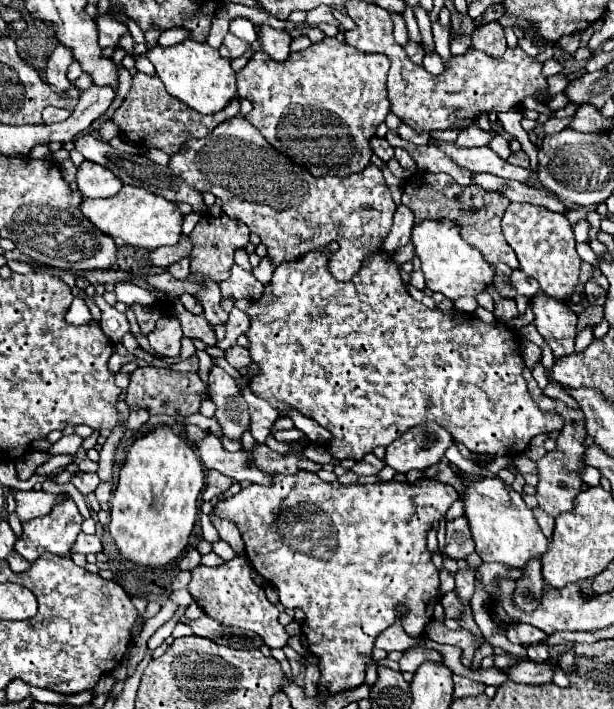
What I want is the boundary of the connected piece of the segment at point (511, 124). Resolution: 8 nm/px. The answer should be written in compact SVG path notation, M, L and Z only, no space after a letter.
M521 110L501 112L501 114L497 114L497 118L499 118L499 122L503 124L503 130L505 130L507 134L515 136L515 138L521 142L523 150L529 154L531 170L536 172L538 167L537 148L535 148L535 146L533 146L533 142L529 140L529 134L527 134L527 132L521 128L521 120L523 120Z

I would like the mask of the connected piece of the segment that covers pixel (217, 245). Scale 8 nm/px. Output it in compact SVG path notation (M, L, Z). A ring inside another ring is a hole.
M227 214L221 218L215 216L203 216L195 230L191 232L191 240L195 242L195 248L191 252L191 274L203 274L215 282L223 282L229 278L233 262L233 254L237 248L243 248L249 244L249 228L239 222L229 218Z

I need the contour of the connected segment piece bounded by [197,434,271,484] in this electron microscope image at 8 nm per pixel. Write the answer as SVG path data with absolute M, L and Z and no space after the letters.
M209 434L205 440L197 442L197 452L209 470L217 470L237 482L253 482L253 484L271 484L271 476L263 470L259 470L251 456L243 450L227 452L221 446L221 440L213 434Z

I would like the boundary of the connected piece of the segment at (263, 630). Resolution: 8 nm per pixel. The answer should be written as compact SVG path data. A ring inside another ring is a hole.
M237 556L235 560L229 560L217 568L197 566L191 572L193 578L189 582L189 592L195 598L195 602L205 610L205 614L219 620L223 626L253 630L271 648L283 648L287 644L291 636L277 622L279 610L267 600L265 590L259 584L255 584L255 580L251 578L251 564L245 556Z

